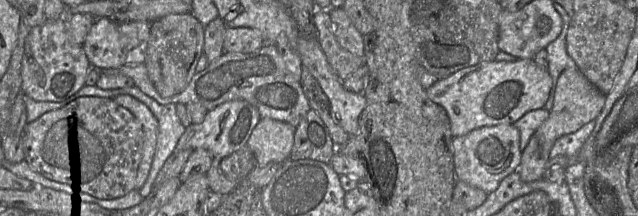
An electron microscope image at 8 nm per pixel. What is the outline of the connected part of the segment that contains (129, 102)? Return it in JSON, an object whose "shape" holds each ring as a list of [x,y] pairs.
{"shape":[[[127,94],[114,97],[117,104],[128,109],[140,122],[143,134],[143,153],[138,167],[135,189],[140,190],[151,170],[158,136],[158,121],[152,111],[140,100]]]}

